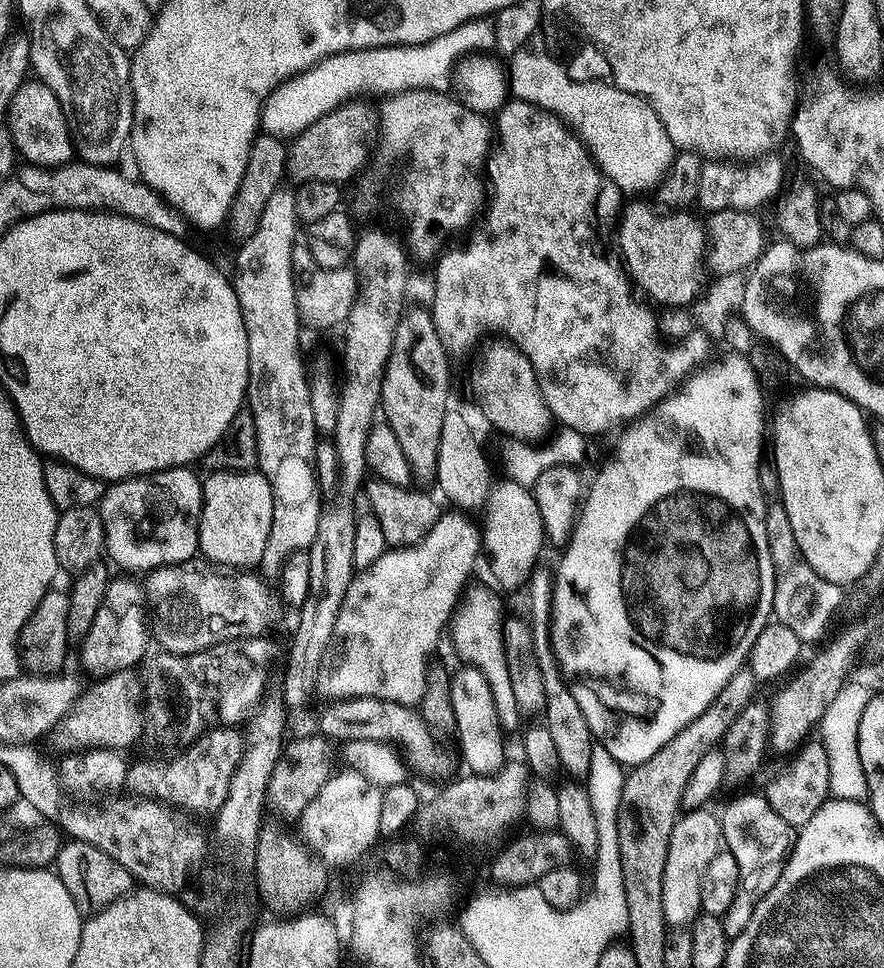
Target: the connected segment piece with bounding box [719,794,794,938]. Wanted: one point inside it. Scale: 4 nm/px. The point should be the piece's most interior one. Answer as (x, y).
(759, 838)

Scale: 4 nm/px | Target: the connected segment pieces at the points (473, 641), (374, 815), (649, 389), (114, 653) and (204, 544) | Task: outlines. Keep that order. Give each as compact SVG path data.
M478 586L469 587L461 597L450 622L450 636L457 654L469 667L478 669L483 674L492 692L496 714L503 733L510 734L517 730L522 717L517 708L514 692L511 689L510 670L506 666L504 642L504 613L502 602L497 594Z
M355 772L329 775L322 790L314 794L314 802L302 810L298 821L299 839L315 850L329 869L344 868L362 859L371 850L372 843L381 839L378 817L382 815L383 797L377 784L371 784Z
M512 98L499 112L495 113L494 136L498 143L486 165L491 190L490 199L486 204L486 215L483 217L484 232L478 233L465 248L454 248L448 253L445 251L435 261L436 285L432 288L432 305L430 305L432 321L438 330L438 338L442 338L442 346L453 357L466 355L479 342L480 336L486 335L487 332L501 332L504 335L501 337L505 341L515 344L526 358L530 358L536 376L540 380L540 389L546 406L552 411L553 421L565 428L573 428L585 438L592 438L611 424L623 425L625 422L631 422L653 408L697 367L696 360L705 359L703 356L707 354L710 344L703 335L692 334L686 340L688 348L664 348L663 342L656 337L656 335L660 337L662 332L657 314L655 316L647 308L649 307L647 303L644 305L636 301L637 293L634 291L634 284L623 263L617 259L614 252L612 257L612 252L604 241L604 228L610 227L611 224L613 227L617 223L618 213L622 208L620 187L601 174L600 168L589 156L584 143L563 120L559 120L545 108Z
M109 579L104 595L104 604L94 614L94 626L79 641L80 664L92 675L103 678L115 672L127 672L135 669L136 663L144 656L144 647L150 644L150 634L144 630L144 616L140 610L143 603L141 587L132 580Z
M259 470L208 472L203 477L202 487L204 504L200 508L199 555L204 555L209 565L224 570L255 569L262 558L262 550L266 550L266 538L274 518L274 494L270 482Z

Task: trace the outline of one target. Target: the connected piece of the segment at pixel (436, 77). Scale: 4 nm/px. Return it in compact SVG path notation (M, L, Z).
M442 34L425 44L363 48L357 52L339 52L333 56L327 56L313 68L308 68L297 76L291 76L286 82L282 82L264 99L264 107L260 109L260 128L263 135L276 136L277 139L288 142L298 134L302 134L302 130L318 122L318 118L322 118L328 112L333 112L342 104L349 103L353 98L362 97L360 95L363 92L369 92L370 95L376 96L375 98L393 96L411 88L429 88L435 92L448 92L453 85L452 74L456 61L452 57L452 36L448 34Z

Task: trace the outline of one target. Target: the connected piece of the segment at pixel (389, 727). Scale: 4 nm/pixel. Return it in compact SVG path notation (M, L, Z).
M355 696L352 700L332 702L320 716L319 735L329 741L373 740L391 745L398 750L405 765L412 768L420 776L429 776L432 780L440 780L452 772L452 756L435 740L433 729L420 717L415 707L398 702L390 702L382 698Z

